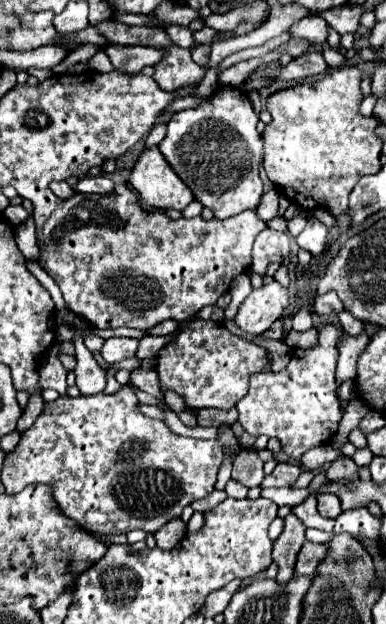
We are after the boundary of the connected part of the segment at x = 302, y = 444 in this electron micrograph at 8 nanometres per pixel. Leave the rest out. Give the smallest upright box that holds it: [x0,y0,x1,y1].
[237,324,341,460]

